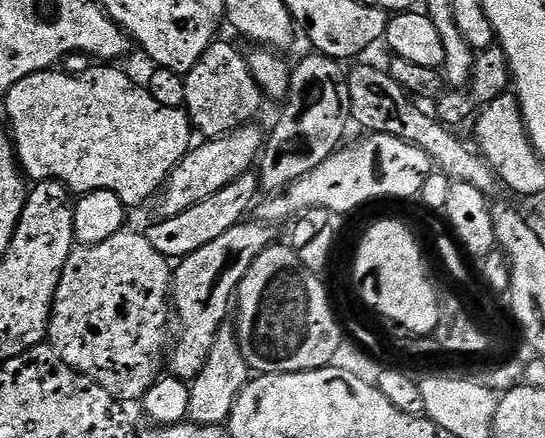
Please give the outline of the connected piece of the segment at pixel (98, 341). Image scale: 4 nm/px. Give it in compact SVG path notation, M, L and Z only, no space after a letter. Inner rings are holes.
M127 233L109 236L109 240L96 246L72 250L51 305L49 331L49 345L62 362L124 403L142 399L144 392L161 377L159 365L165 362L162 350L167 342L167 310L169 314L173 277L172 263L151 247L146 236Z

